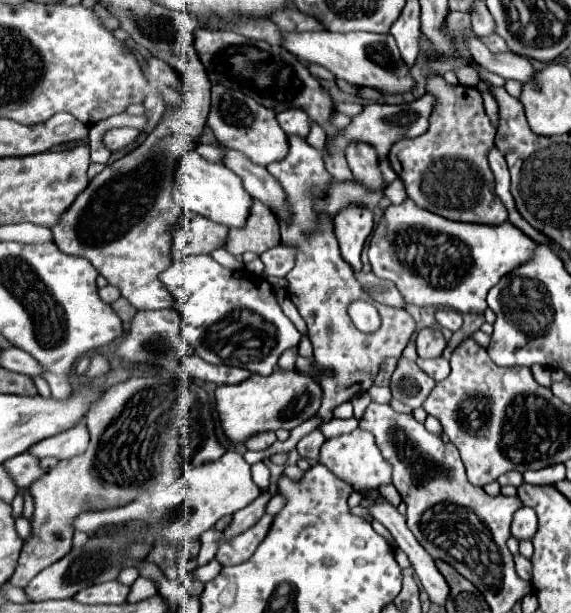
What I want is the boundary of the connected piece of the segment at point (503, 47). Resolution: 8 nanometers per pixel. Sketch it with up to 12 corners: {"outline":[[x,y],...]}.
{"outline":[[497,34],[481,38],[491,52],[511,52],[507,42]]}

